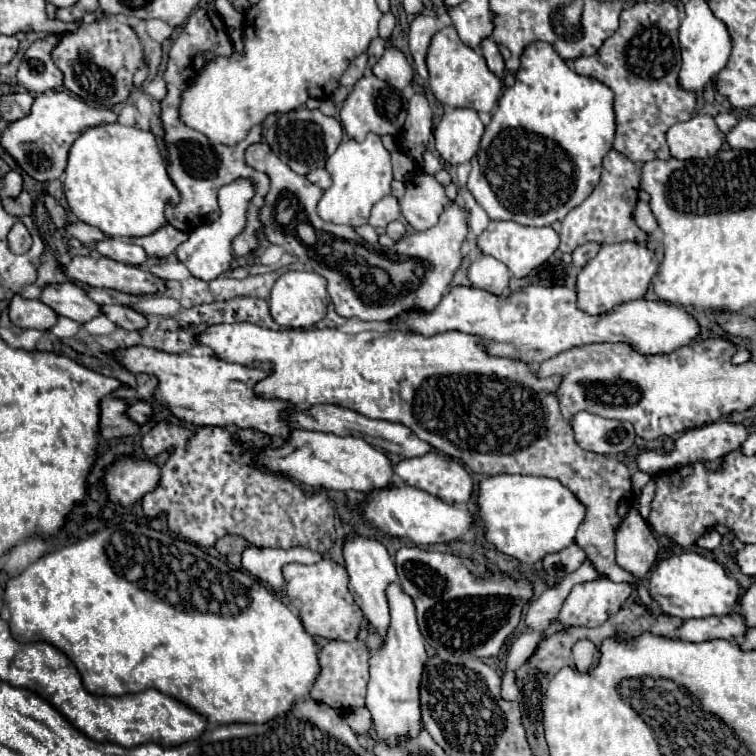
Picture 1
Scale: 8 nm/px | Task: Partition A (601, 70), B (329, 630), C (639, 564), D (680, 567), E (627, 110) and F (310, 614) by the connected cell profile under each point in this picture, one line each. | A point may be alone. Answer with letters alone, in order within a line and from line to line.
A E
B F
C
D

